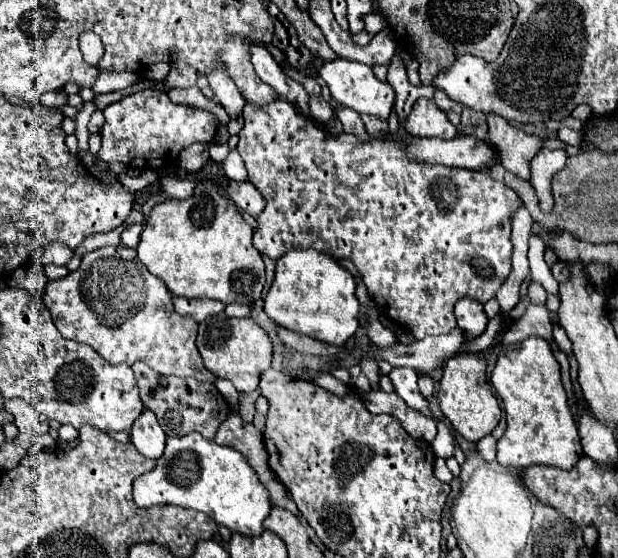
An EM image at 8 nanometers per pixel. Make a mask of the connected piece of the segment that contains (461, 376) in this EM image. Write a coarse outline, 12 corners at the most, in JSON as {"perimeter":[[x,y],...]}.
{"perimeter":[[493,349],[443,367],[439,407],[477,443],[501,419],[485,381]]}

